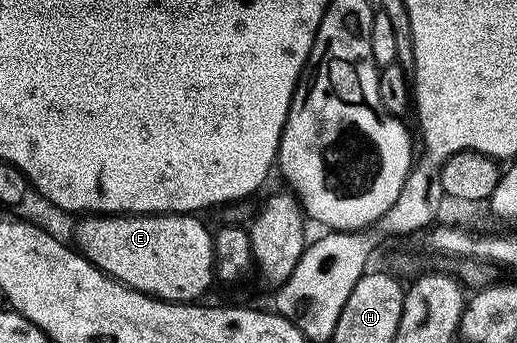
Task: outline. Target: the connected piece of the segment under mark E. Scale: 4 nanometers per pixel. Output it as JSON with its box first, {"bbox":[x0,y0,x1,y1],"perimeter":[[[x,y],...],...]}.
{"bbox":[75,214,214,304],"perimeter":[[[98,214],[95,216],[84,216],[79,219],[80,222],[76,226],[76,242],[75,245],[78,247],[81,254],[84,255],[85,258],[89,258],[90,261],[95,264],[96,267],[101,270],[104,274],[109,274],[111,278],[117,278],[120,283],[124,286],[130,287],[132,290],[137,290],[138,292],[142,292],[143,294],[148,294],[151,298],[159,298],[162,302],[179,302],[181,304],[192,304],[197,300],[203,299],[200,298],[204,293],[207,292],[208,289],[211,288],[212,282],[214,283],[214,267],[212,264],[212,235],[213,231],[211,229],[207,230],[206,227],[203,226],[202,223],[199,222],[199,217],[190,215],[190,214]]]}

